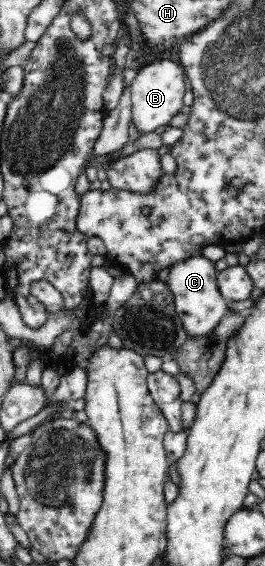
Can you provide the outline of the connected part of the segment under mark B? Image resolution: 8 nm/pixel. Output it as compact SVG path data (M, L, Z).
M159 59L152 61L149 65L141 68L130 86L132 90L132 121L139 130L140 137L145 134L156 133L168 127L172 118L183 108L183 100L188 96L185 90L184 69L173 59Z

